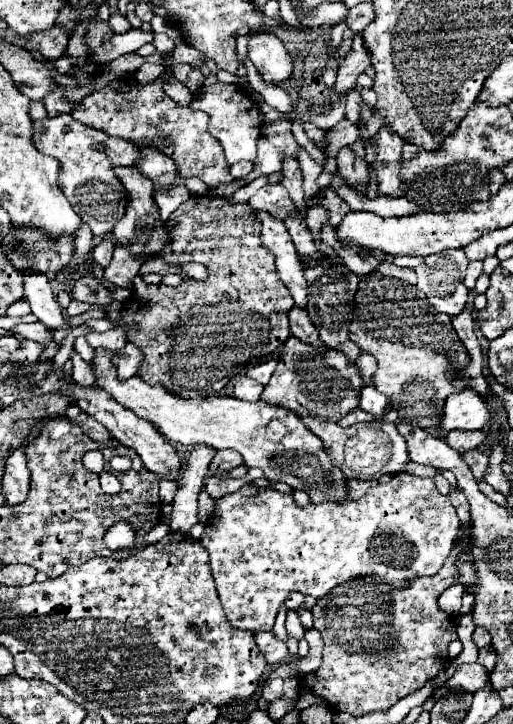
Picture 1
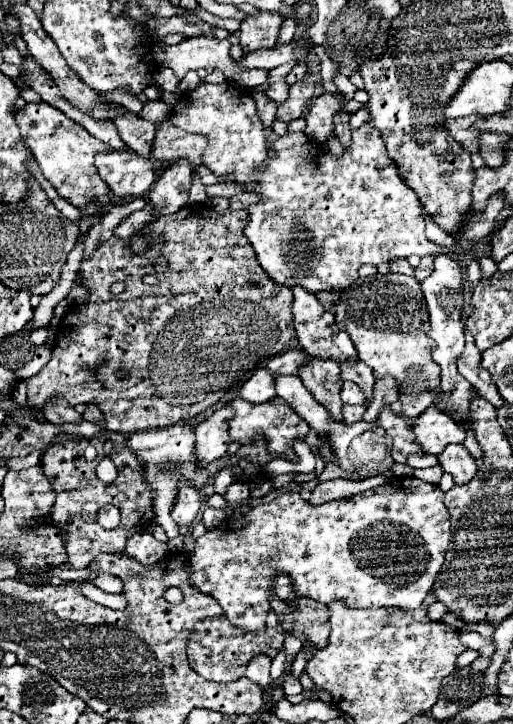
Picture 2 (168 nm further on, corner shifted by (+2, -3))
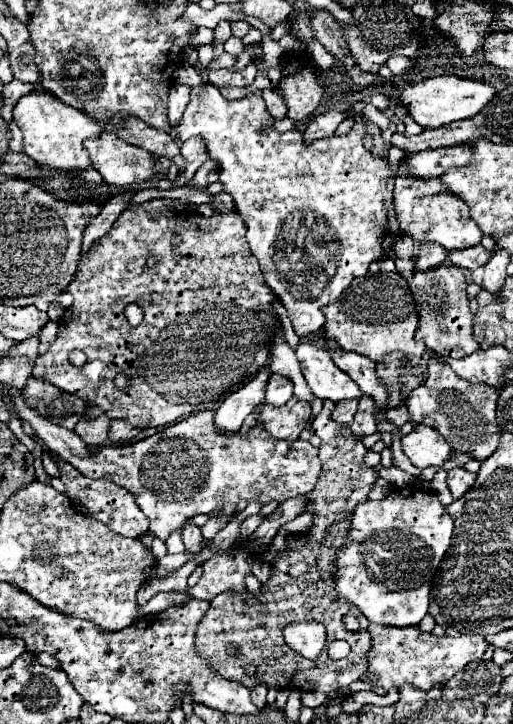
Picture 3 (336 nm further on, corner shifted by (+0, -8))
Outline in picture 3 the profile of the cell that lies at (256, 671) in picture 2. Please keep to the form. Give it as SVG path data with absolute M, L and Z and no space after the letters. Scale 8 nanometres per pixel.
M263 682L257 684L255 688L251 688L251 700L253 700L253 704L259 706L259 708L267 706L267 686L265 686Z

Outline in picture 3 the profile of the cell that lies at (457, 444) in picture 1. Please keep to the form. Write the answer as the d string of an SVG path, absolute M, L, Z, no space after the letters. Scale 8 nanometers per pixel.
M453 468L447 472L447 486L451 488L453 492L453 498L461 498L475 482L475 474L473 472L467 472L465 468Z

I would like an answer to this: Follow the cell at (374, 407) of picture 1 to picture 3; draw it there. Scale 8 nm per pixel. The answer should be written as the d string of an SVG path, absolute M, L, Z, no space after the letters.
M301 342L295 354L301 362L301 372L317 398L329 398L333 402L339 402L357 400L363 396L355 382L337 366L333 366L329 354L323 348L309 342Z

